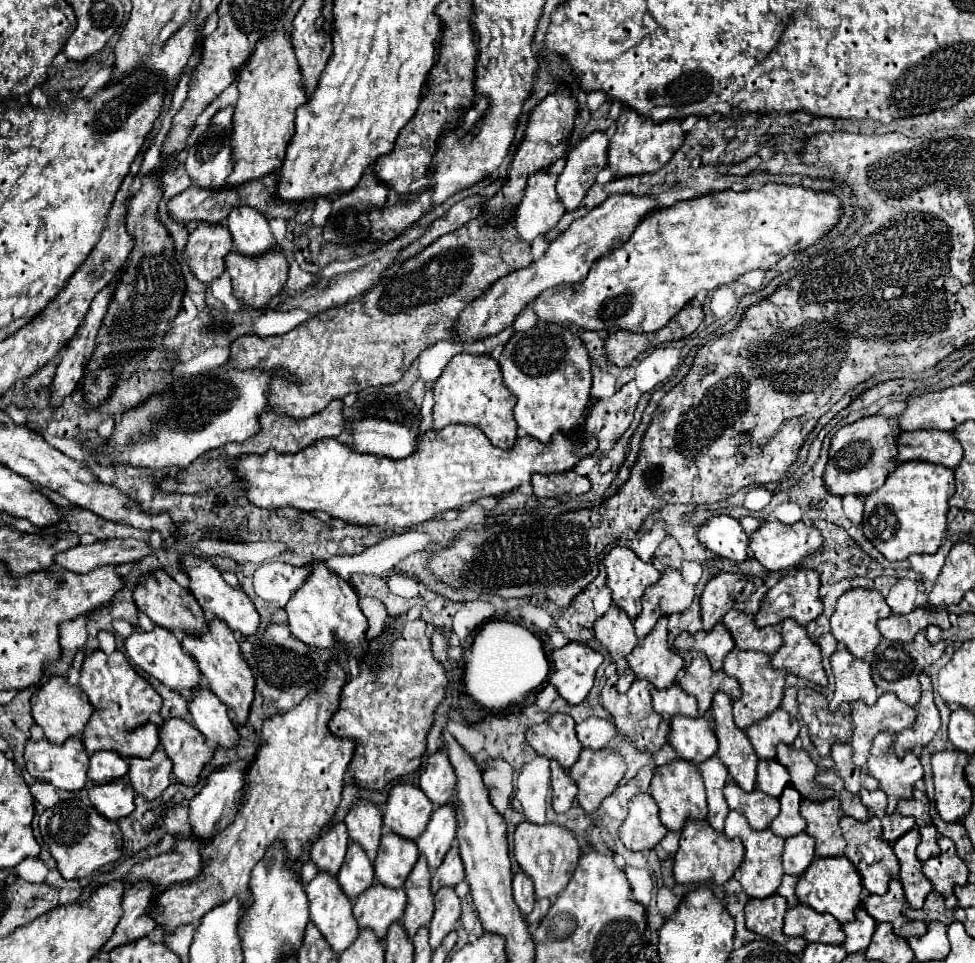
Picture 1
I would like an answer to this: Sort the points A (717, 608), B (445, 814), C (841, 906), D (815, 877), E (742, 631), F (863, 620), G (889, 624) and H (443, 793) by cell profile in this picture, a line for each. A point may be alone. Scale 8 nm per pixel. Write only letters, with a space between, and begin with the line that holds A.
A
B
C D
E
F
G
H

